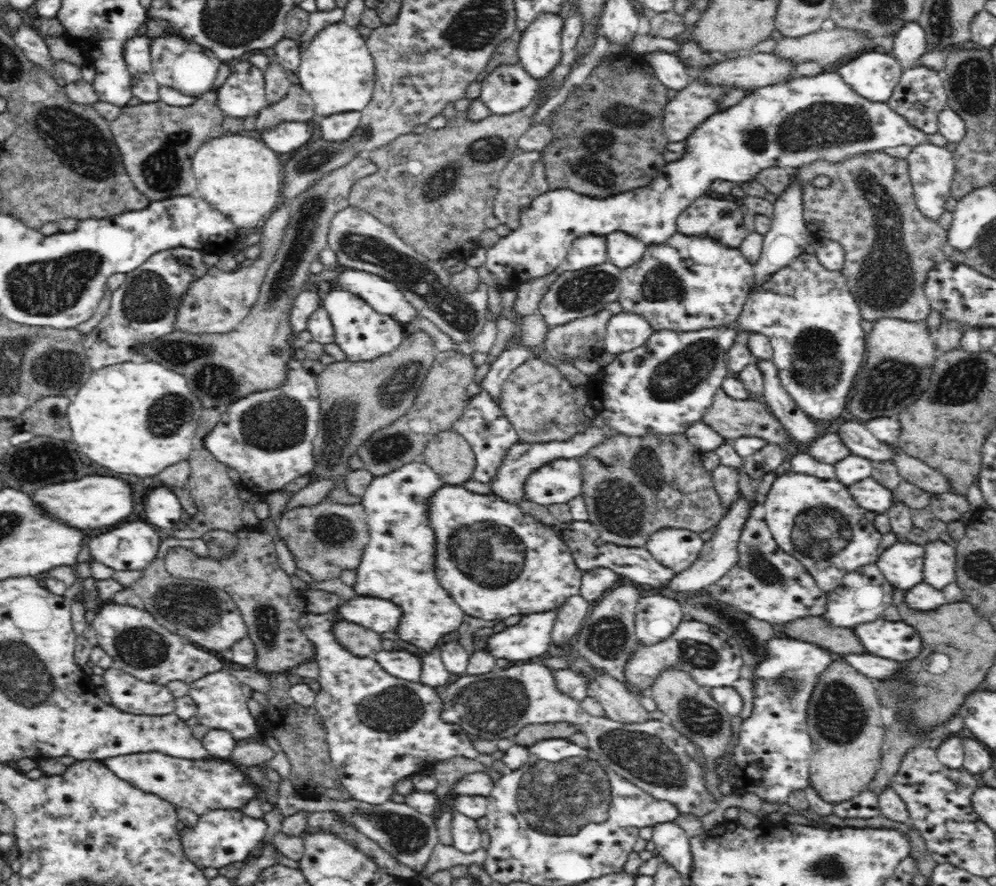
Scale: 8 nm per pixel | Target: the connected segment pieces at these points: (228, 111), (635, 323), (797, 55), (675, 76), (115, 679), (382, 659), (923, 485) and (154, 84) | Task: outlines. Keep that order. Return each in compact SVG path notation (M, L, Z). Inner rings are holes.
M248 61L234 64L232 74L217 90L219 108L225 116L258 116L268 106L264 71Z
M622 311L610 317L602 348L615 355L624 354L644 344L654 332L639 313Z
M836 27L796 38L783 37L777 40L774 54L791 58L797 64L814 61L825 68L844 56L871 49L872 44L872 35L868 31Z
M650 52L650 54L645 53L644 56L658 81L667 89L682 92L682 90L687 89L694 81L690 70L675 54Z
M113 667L106 669L102 678L111 704L121 711L150 716L175 714L175 698L166 685L140 681Z
M395 649L374 654L376 662L391 676L410 682L420 683L422 678L423 660L422 656L415 655L409 651Z
M894 444L894 447L898 449L898 458L892 461L897 466L899 475L904 481L932 494L951 492L951 481L945 474L928 466L919 458L906 454L896 444Z
M146 35L129 38L124 44L124 61L130 73L132 95L140 102L160 101L160 87L152 71L151 41Z

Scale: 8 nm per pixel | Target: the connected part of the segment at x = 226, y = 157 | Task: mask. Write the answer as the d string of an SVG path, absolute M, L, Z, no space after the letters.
M221 134L216 140L208 140L208 144L196 151L191 163L197 180L196 196L202 196L208 204L228 217L236 228L256 228L264 224L276 210L278 198L283 194L284 167L278 159L279 153L254 137L238 134Z

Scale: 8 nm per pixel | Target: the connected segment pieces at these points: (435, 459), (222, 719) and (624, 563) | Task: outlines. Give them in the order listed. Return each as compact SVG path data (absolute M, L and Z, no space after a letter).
M452 430L436 433L426 443L420 460L430 465L449 485L462 486L463 483L471 479L476 466L475 453L471 449L471 445L460 433Z
M221 669L219 672L204 676L197 681L188 683L188 696L196 703L196 718L200 725L210 729L226 730L236 741L250 739L259 731L257 719L250 715L248 697L242 693L242 683L232 676L230 670Z
M572 521L570 524L557 523L552 527L564 543L570 548L575 564L583 571L594 568L610 568L619 575L638 584L649 584L651 587L664 586L676 573L658 563L645 547L624 547L600 540L599 530L590 521Z

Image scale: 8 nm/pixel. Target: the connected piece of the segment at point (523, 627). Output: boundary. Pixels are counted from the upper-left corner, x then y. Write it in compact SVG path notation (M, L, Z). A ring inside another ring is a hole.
M550 610L549 612L540 612L532 616L524 616L516 626L508 626L506 630L492 634L488 642L488 652L494 658L505 658L506 660L528 660L534 656L544 654L552 642L550 634L553 632L555 620L558 618L559 610Z

